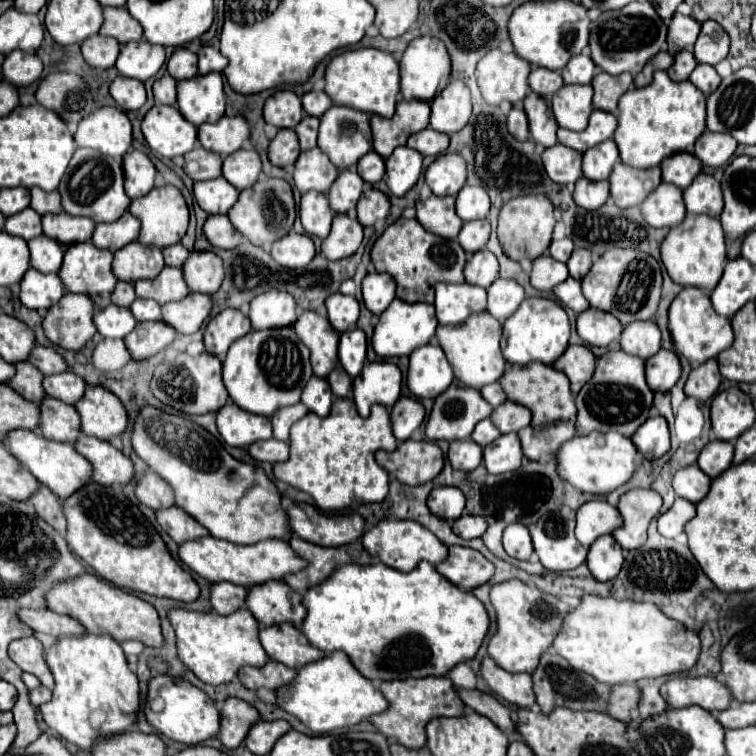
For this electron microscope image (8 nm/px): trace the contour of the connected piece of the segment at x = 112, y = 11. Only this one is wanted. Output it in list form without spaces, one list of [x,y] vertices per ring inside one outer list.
[[[125,6],[123,8],[103,8],[103,16],[105,16],[105,22],[103,22],[99,34],[111,36],[111,38],[119,40],[121,44],[127,44],[131,40],[135,40],[135,42],[143,40],[143,30],[141,30],[139,22],[135,18],[131,18],[131,14]]]

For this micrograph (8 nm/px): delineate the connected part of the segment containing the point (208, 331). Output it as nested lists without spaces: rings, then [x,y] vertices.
[[[227,308],[219,312],[205,328],[205,352],[215,354],[219,360],[225,360],[229,346],[251,332],[251,322],[239,310]]]

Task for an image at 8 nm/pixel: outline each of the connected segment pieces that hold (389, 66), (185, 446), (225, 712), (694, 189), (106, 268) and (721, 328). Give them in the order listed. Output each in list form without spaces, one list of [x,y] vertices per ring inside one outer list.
[[[359,48],[337,54],[327,66],[325,82],[325,92],[333,104],[345,104],[349,108],[363,110],[367,114],[379,114],[383,118],[391,118],[391,114],[395,114],[395,102],[399,94],[399,64],[385,50]]]
[[[145,404],[133,422],[131,444],[137,456],[145,460],[147,466],[173,488],[175,504],[183,508],[189,516],[193,516],[201,526],[205,526],[211,536],[231,540],[235,544],[251,544],[251,542],[259,542],[263,538],[273,538],[273,536],[289,540],[287,518],[279,502],[281,496],[275,484],[267,478],[265,470],[261,466],[235,460],[211,432],[207,432],[205,428],[199,428],[189,418],[173,416],[163,410],[157,410],[151,404]]]
[[[227,698],[221,706],[221,728],[219,740],[225,748],[237,748],[247,736],[247,728],[259,720],[259,712],[239,698]]]
[[[699,174],[699,178],[695,178],[687,190],[683,190],[683,198],[689,214],[719,216],[723,210],[721,186],[709,174]]]
[[[93,242],[71,244],[65,250],[59,278],[67,292],[81,292],[87,296],[113,292],[117,278],[111,270],[113,254],[99,250]]]
[[[683,288],[677,294],[669,308],[669,332],[675,352],[683,354],[693,366],[715,358],[721,350],[727,350],[733,344],[731,322],[713,310],[709,296],[705,296],[699,288]]]

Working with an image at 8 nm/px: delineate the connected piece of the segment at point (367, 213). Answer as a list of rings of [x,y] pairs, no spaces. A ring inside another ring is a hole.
[[[367,188],[357,204],[357,218],[361,226],[373,226],[377,220],[385,220],[387,214],[389,214],[389,198],[375,188]]]

